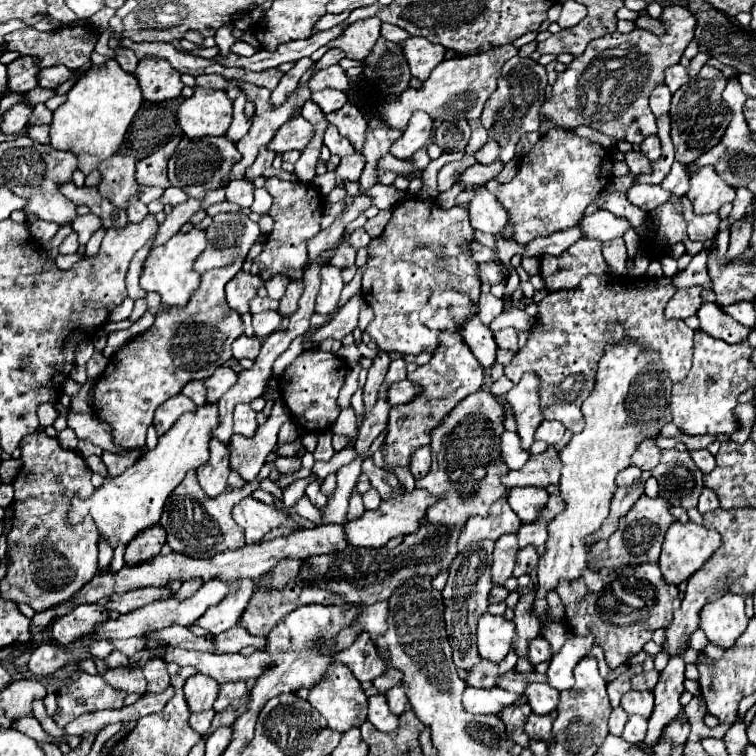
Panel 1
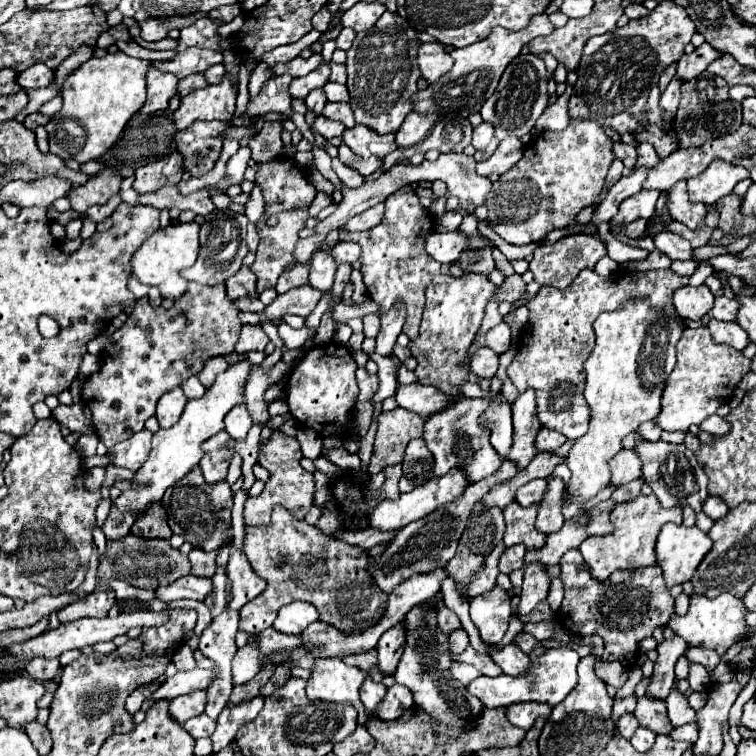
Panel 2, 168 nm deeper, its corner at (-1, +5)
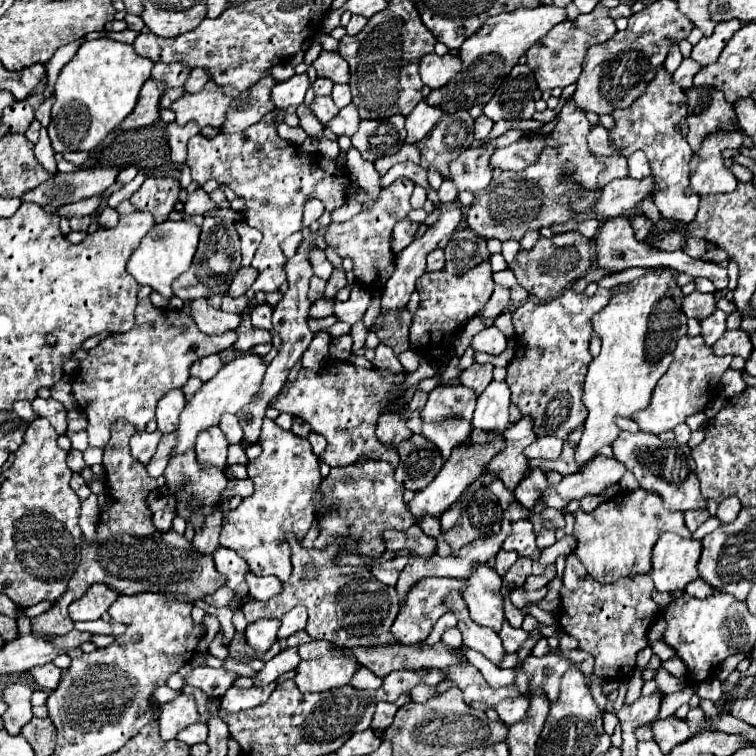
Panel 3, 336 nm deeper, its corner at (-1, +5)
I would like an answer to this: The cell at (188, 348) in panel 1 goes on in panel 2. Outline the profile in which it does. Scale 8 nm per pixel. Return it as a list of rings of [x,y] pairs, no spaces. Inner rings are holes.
[[[189,282],[187,292],[171,310],[153,308],[147,298],[139,298],[127,322],[109,336],[101,356],[101,370],[89,376],[81,390],[83,402],[93,412],[99,440],[111,448],[115,442],[131,438],[155,414],[157,400],[165,392],[181,386],[189,376],[199,374],[205,360],[231,354],[243,326],[237,314],[239,308],[227,298],[225,284],[199,286]]]

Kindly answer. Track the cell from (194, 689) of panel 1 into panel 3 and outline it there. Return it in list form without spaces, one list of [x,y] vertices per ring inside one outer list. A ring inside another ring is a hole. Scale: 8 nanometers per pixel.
[[[181,694],[175,700],[161,704],[159,706],[159,732],[163,740],[173,740],[179,730],[195,724],[199,720],[199,712],[197,712],[197,704],[193,696]]]

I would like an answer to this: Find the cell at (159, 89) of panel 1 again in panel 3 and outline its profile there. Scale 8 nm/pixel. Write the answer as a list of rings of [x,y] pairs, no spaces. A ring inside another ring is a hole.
[[[147,80],[139,92],[139,102],[135,110],[119,124],[119,130],[135,130],[151,126],[159,120],[159,98],[163,94],[163,84],[155,80]]]

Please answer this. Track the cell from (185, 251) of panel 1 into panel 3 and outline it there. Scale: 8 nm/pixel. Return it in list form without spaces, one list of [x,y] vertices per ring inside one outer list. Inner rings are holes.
[[[161,222],[155,224],[145,238],[141,240],[139,248],[133,252],[133,256],[127,262],[127,272],[141,284],[141,286],[151,286],[155,292],[159,292],[165,298],[173,296],[171,284],[173,280],[187,272],[193,260],[193,254],[197,250],[197,242],[199,242],[199,232],[201,228],[193,222]]]

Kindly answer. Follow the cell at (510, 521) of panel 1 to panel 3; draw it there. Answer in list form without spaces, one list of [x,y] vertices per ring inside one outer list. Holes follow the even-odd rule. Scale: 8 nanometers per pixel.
[[[565,442],[563,444],[563,452],[559,456],[559,460],[531,460],[529,466],[539,466],[543,472],[555,470],[559,474],[575,474],[577,470],[581,470],[581,466],[575,462],[575,444]]]

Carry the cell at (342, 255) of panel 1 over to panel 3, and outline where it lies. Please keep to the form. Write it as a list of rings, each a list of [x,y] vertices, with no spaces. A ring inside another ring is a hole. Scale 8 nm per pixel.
[[[317,300],[311,310],[309,310],[309,318],[325,318],[325,316],[331,316],[333,314],[333,300]]]

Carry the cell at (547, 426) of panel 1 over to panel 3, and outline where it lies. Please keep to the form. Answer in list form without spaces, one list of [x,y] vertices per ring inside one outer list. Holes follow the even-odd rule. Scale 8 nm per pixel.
[[[551,436],[537,438],[533,444],[527,446],[525,456],[527,456],[529,460],[531,460],[531,458],[555,460],[555,458],[559,458],[559,454],[561,454],[561,446],[563,446],[563,440],[559,440],[559,438],[551,438]]]

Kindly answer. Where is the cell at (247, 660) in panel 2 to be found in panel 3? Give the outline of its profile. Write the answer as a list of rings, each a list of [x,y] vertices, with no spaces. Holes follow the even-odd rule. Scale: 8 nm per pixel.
[[[261,618],[259,622],[251,622],[245,630],[247,642],[251,644],[251,648],[255,650],[269,650],[271,644],[277,640],[277,630],[279,630],[279,620],[273,618]]]

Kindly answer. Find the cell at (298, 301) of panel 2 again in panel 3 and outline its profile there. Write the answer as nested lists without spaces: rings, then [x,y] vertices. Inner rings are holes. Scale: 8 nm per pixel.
[[[313,276],[311,278],[311,286],[309,286],[309,300],[315,302],[323,296],[323,290],[325,290],[325,280],[321,280],[319,276]]]

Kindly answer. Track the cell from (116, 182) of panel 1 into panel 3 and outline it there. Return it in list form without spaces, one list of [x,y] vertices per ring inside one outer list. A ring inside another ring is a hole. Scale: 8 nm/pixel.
[[[101,196],[97,198],[87,198],[83,202],[75,202],[75,204],[67,204],[57,208],[57,214],[63,218],[73,218],[73,216],[89,216],[95,212],[95,208],[101,204]]]

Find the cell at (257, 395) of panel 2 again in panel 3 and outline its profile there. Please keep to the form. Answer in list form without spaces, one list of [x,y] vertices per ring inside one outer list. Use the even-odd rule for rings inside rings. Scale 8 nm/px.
[[[269,418],[263,420],[259,444],[263,448],[261,456],[247,464],[255,492],[243,498],[241,504],[227,514],[219,542],[245,558],[251,572],[257,576],[277,576],[281,582],[287,582],[291,574],[291,548],[285,536],[295,534],[303,540],[315,520],[313,494],[321,482],[319,458],[313,454],[307,438],[299,438],[291,430],[279,428]]]

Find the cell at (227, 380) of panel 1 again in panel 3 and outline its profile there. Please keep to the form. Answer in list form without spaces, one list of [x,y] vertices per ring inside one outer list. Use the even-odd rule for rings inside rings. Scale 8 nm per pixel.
[[[211,354],[211,356],[205,356],[205,358],[201,358],[199,362],[195,362],[195,364],[191,366],[191,376],[197,376],[197,378],[201,378],[203,382],[207,382],[213,374],[219,372],[221,366],[223,366],[221,358],[219,358],[217,354]]]

